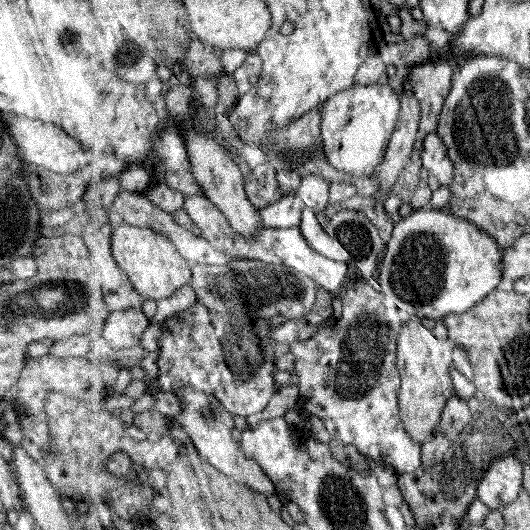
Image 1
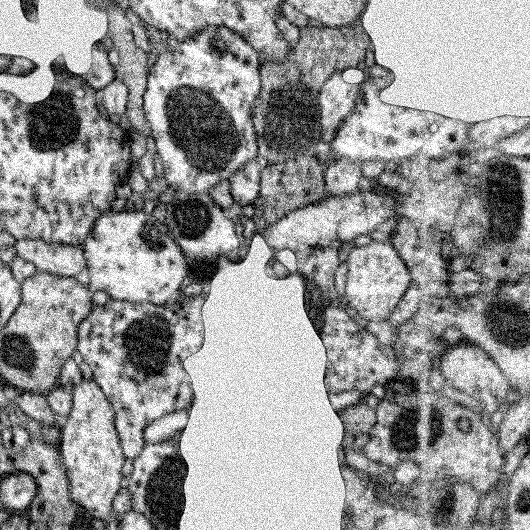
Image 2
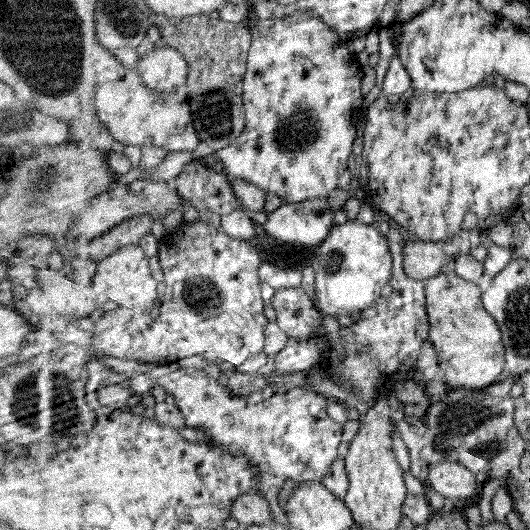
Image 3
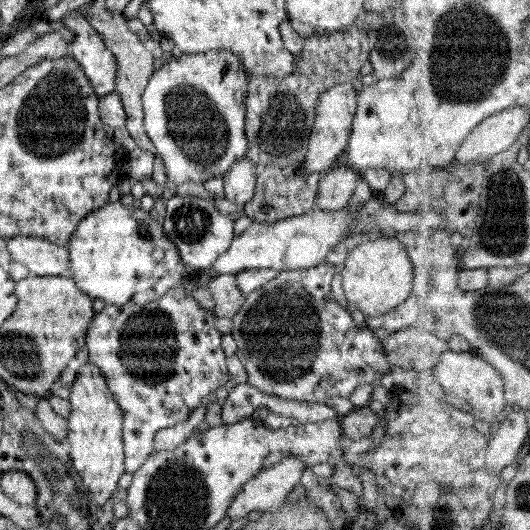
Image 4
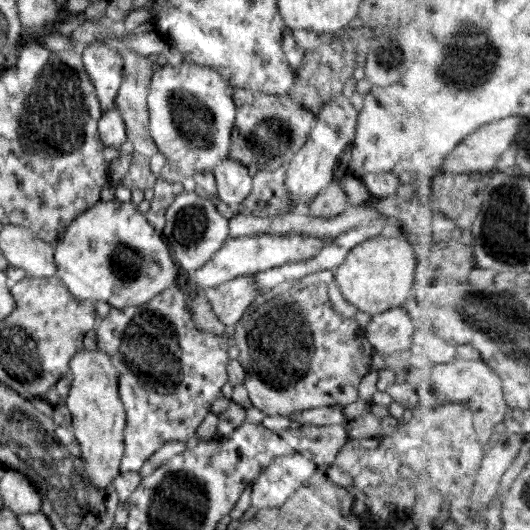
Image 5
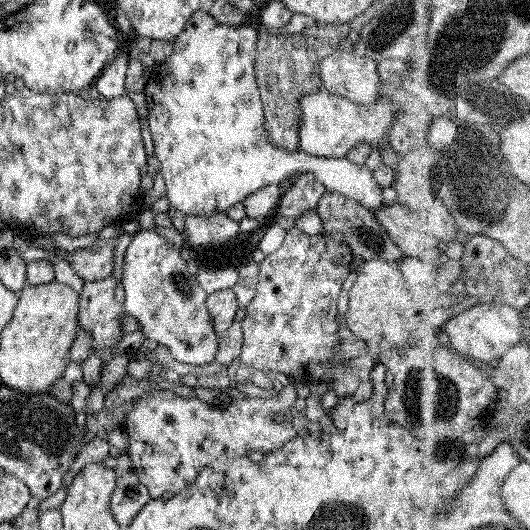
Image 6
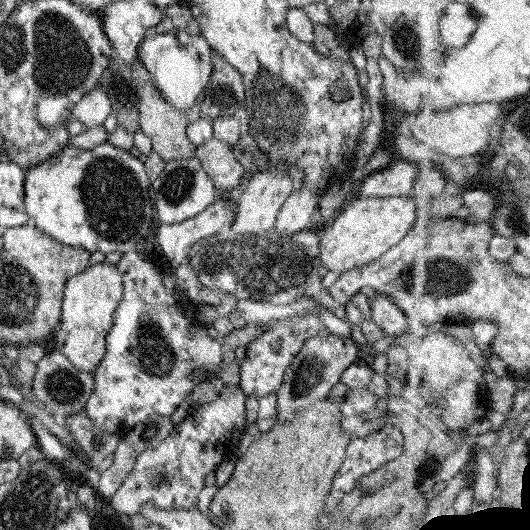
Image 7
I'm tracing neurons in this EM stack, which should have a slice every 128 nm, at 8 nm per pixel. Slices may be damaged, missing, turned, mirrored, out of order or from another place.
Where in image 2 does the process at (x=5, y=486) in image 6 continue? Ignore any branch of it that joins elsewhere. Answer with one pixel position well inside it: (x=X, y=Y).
(x=17, y=491)

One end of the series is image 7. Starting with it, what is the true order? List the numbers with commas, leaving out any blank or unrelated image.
7, 1, 5, 4, 2, 3, 6

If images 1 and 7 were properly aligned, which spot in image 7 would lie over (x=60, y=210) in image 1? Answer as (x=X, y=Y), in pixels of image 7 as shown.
(x=459, y=187)

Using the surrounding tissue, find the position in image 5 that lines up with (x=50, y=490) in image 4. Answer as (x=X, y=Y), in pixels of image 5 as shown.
(x=50, y=490)

